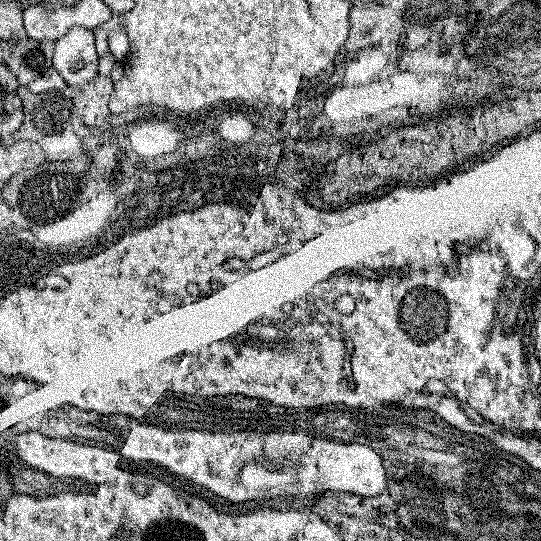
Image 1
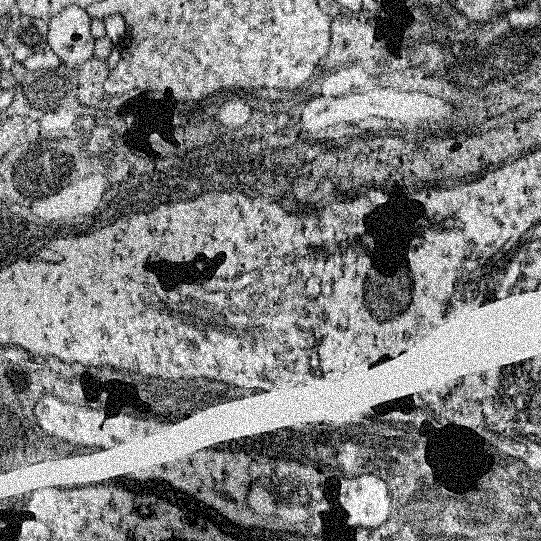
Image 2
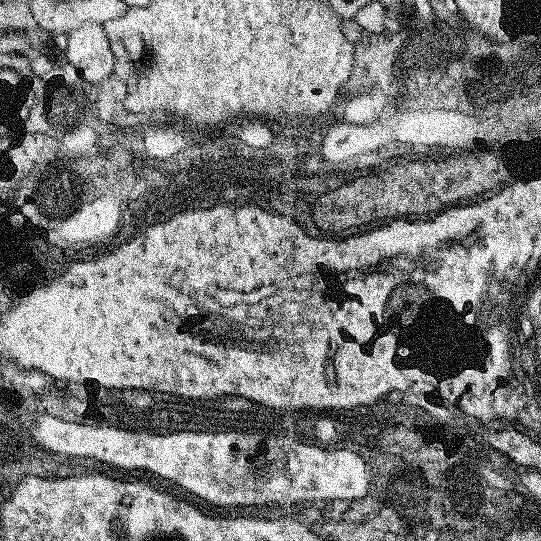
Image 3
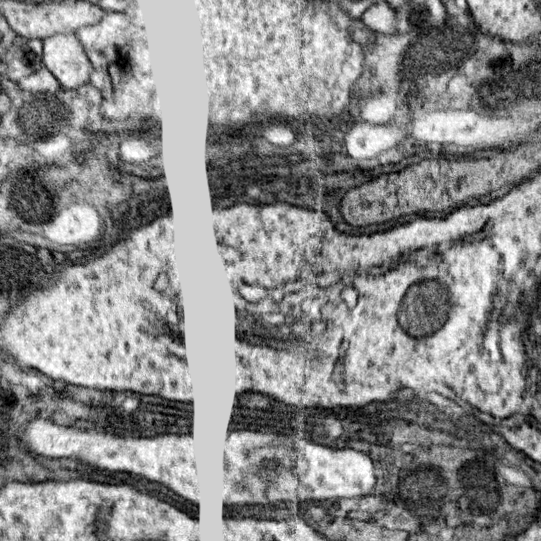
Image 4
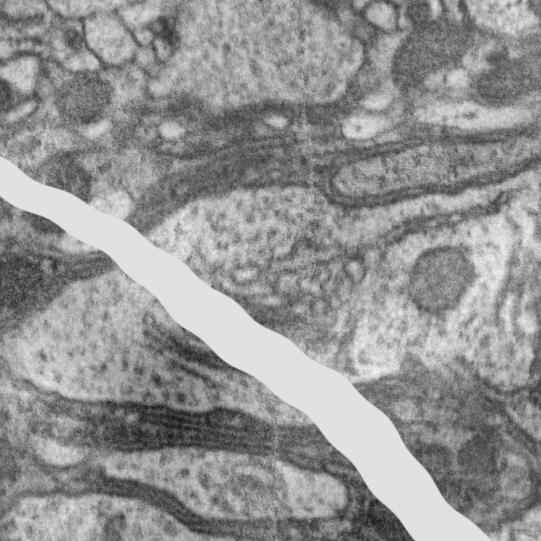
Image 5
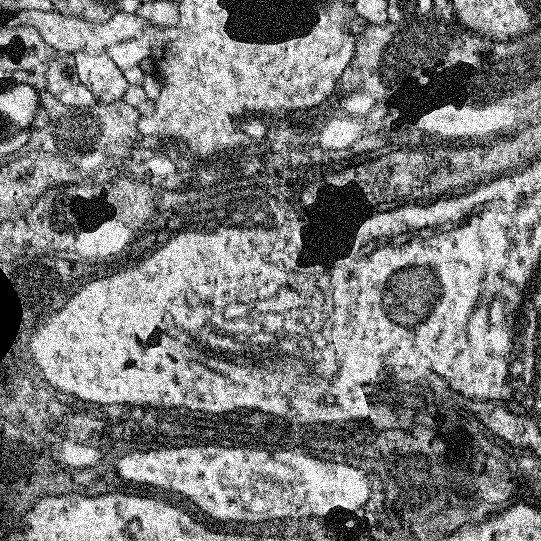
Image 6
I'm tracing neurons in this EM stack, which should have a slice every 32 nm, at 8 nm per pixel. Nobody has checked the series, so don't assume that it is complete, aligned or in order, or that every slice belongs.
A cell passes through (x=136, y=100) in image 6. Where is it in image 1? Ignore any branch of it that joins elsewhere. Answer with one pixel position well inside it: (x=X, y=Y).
(x=106, y=63)

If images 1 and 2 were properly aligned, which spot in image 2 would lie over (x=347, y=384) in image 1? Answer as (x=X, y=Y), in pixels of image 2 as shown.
(x=315, y=372)

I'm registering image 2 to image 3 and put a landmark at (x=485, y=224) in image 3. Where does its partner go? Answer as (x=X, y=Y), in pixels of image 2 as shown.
(x=467, y=208)

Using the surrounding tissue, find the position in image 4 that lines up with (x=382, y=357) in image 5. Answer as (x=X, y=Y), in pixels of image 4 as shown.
(x=372, y=380)

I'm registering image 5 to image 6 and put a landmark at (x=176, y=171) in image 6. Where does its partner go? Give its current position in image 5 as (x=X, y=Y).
(x=186, y=136)

